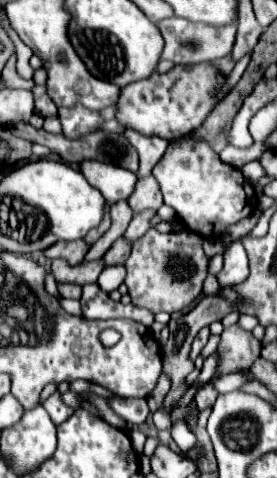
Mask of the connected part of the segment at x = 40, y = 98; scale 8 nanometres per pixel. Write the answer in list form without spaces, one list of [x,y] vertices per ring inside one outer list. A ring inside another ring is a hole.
[[[36,84],[32,88],[32,94],[34,94],[34,110],[36,110],[36,114],[40,114],[40,116],[46,118],[46,116],[54,116],[58,112],[56,104],[52,104],[48,100],[48,94],[46,94],[46,88],[44,86]]]

